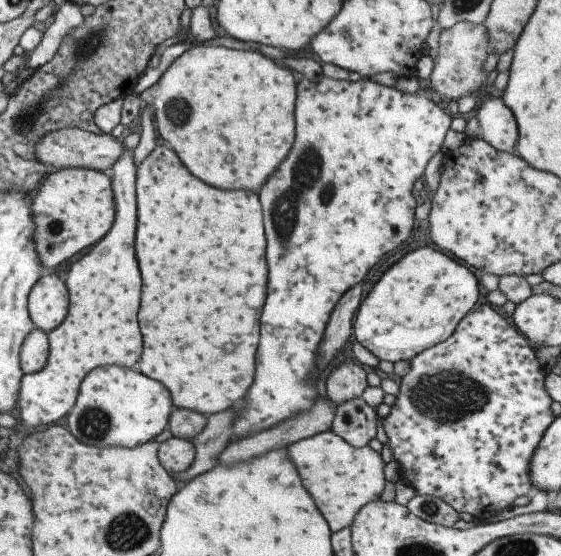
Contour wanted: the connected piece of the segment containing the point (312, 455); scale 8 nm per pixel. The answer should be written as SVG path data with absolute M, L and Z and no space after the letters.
M330 430L291 443L287 447L287 458L293 462L297 474L301 476L303 488L309 492L313 504L325 518L331 532L349 527L357 510L368 502L379 500L383 484L385 484L383 477L385 462L382 462L379 453L373 452L368 445L355 448Z

